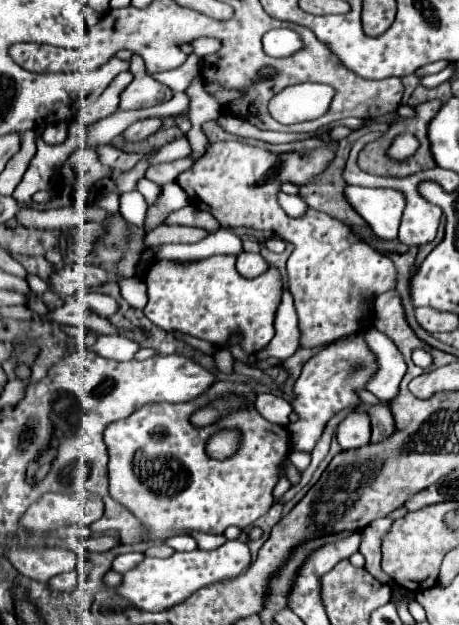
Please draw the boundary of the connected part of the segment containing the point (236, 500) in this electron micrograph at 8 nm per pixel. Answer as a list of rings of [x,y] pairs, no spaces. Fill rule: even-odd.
[[[219,381],[195,401],[181,405],[145,405],[131,417],[115,421],[105,429],[105,443],[109,449],[109,493],[147,525],[151,539],[165,539],[187,531],[223,535],[229,525],[245,529],[275,503],[273,487],[279,481],[281,465],[291,485],[299,483],[301,473],[289,461],[291,443],[287,427],[263,419],[255,409],[255,397],[255,389],[247,383]],[[223,395],[245,397],[247,407],[207,427],[189,423],[191,413]],[[223,427],[239,427],[243,431],[243,443],[235,457],[215,461],[207,457],[205,441]]]

